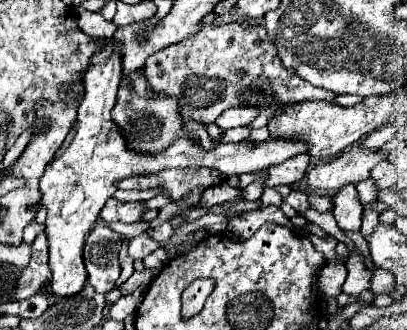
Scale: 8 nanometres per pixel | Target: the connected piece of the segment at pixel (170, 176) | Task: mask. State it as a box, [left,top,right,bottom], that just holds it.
[118,168,226,200]

